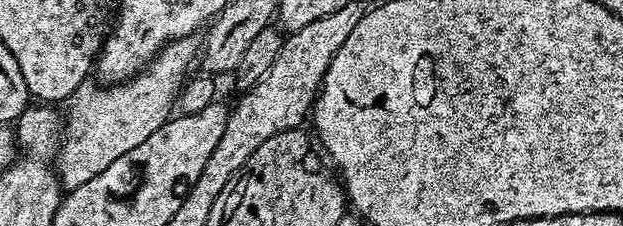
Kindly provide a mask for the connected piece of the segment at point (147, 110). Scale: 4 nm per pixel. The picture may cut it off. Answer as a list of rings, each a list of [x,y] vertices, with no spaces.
[[[193,37],[177,38],[146,65],[139,74],[117,84],[83,84],[69,99],[70,111],[64,114],[64,133],[56,155],[58,181],[67,191],[88,184],[92,176],[100,176],[108,164],[120,160],[124,152],[132,152],[156,128],[170,121],[176,99],[187,81],[186,69],[195,65],[199,43]]]

